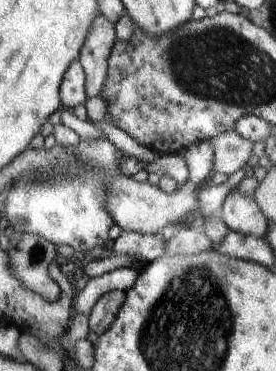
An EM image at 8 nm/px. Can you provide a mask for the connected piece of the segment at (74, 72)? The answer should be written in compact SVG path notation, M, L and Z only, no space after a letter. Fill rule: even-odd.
M73 60L69 68L63 73L59 87L60 101L66 112L79 104L85 105L88 96L85 90L86 76L82 64Z

